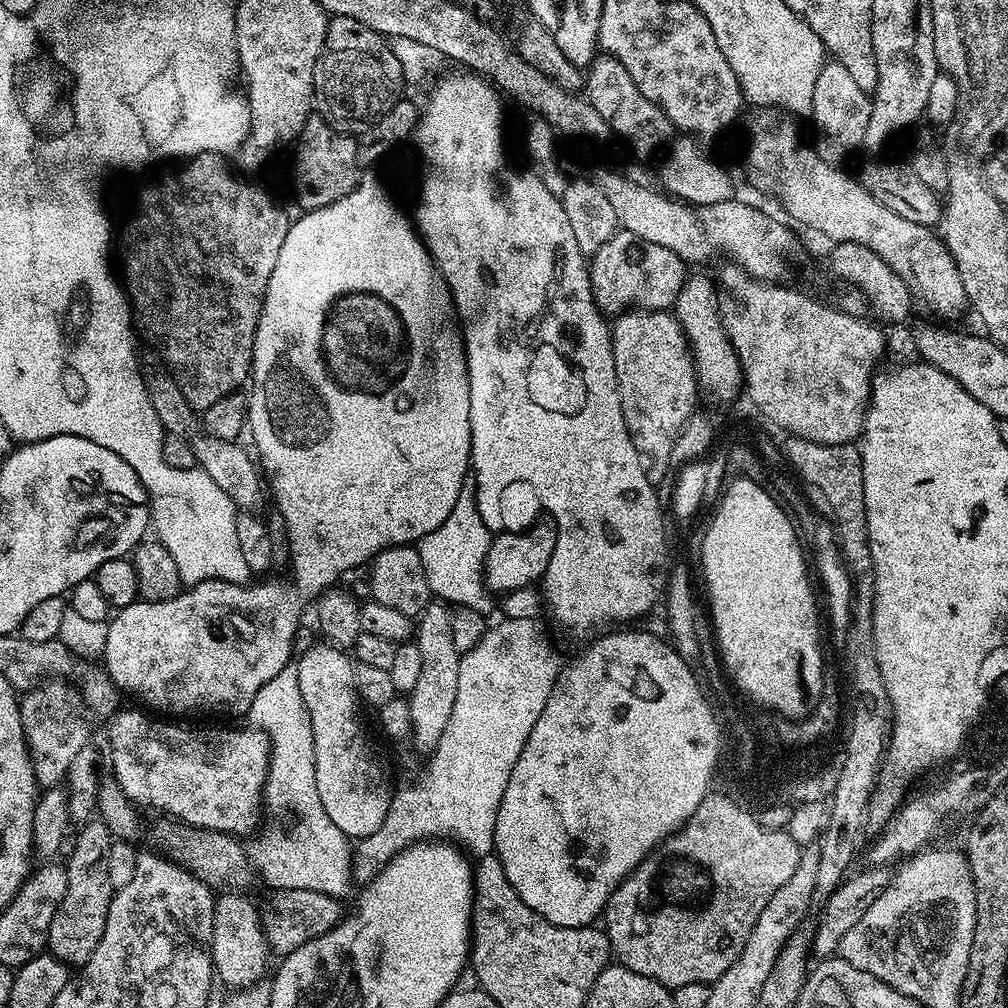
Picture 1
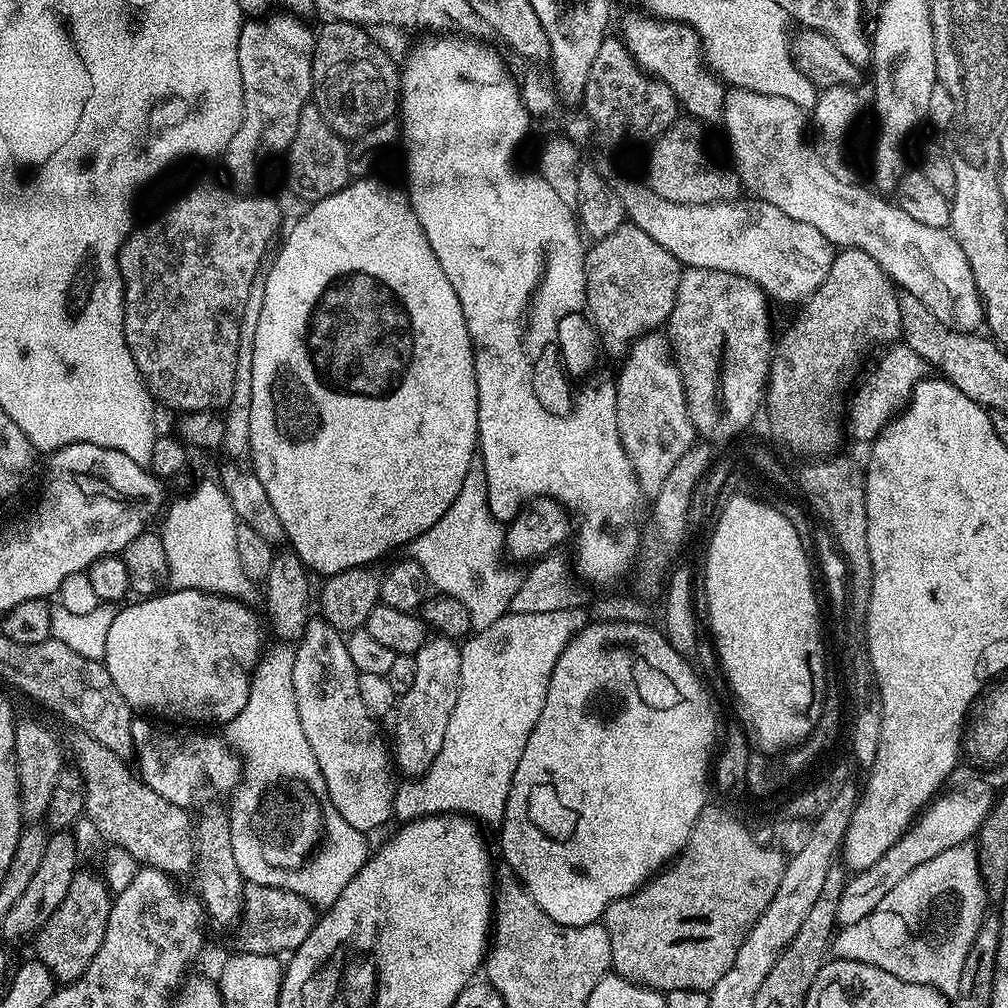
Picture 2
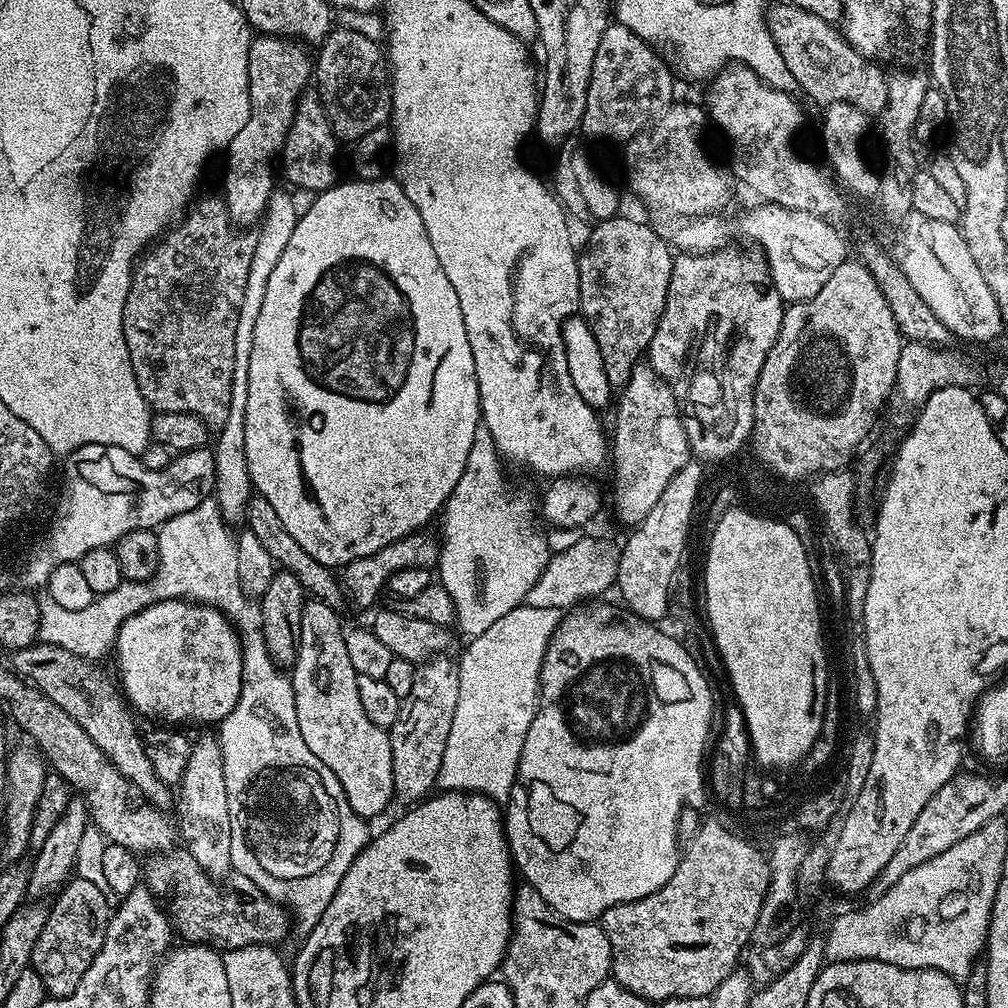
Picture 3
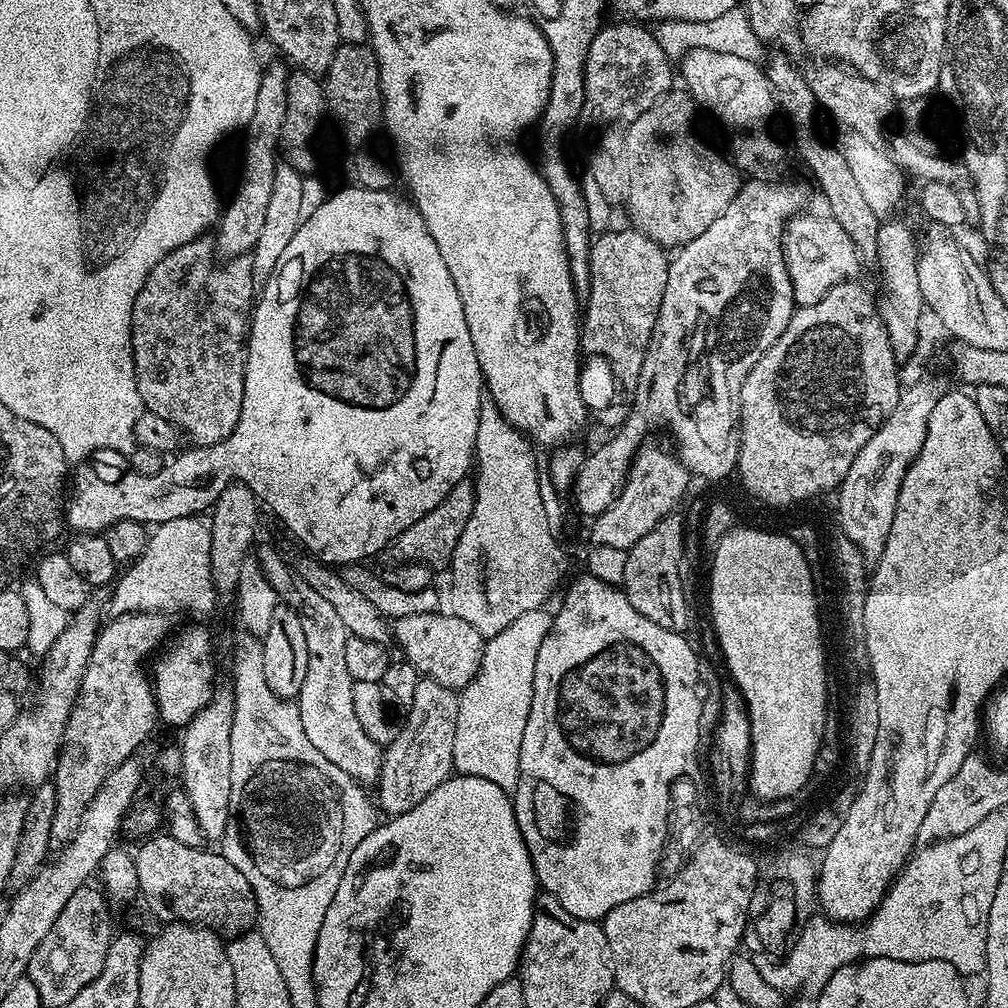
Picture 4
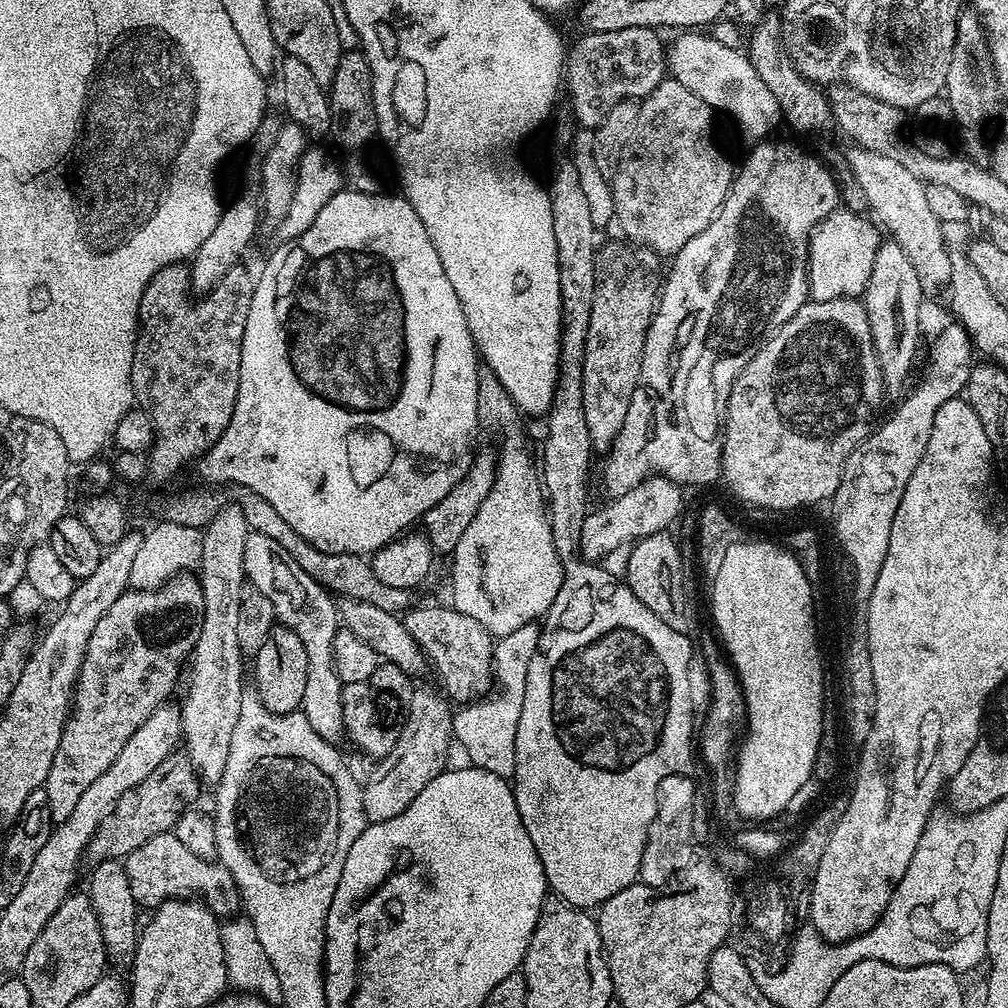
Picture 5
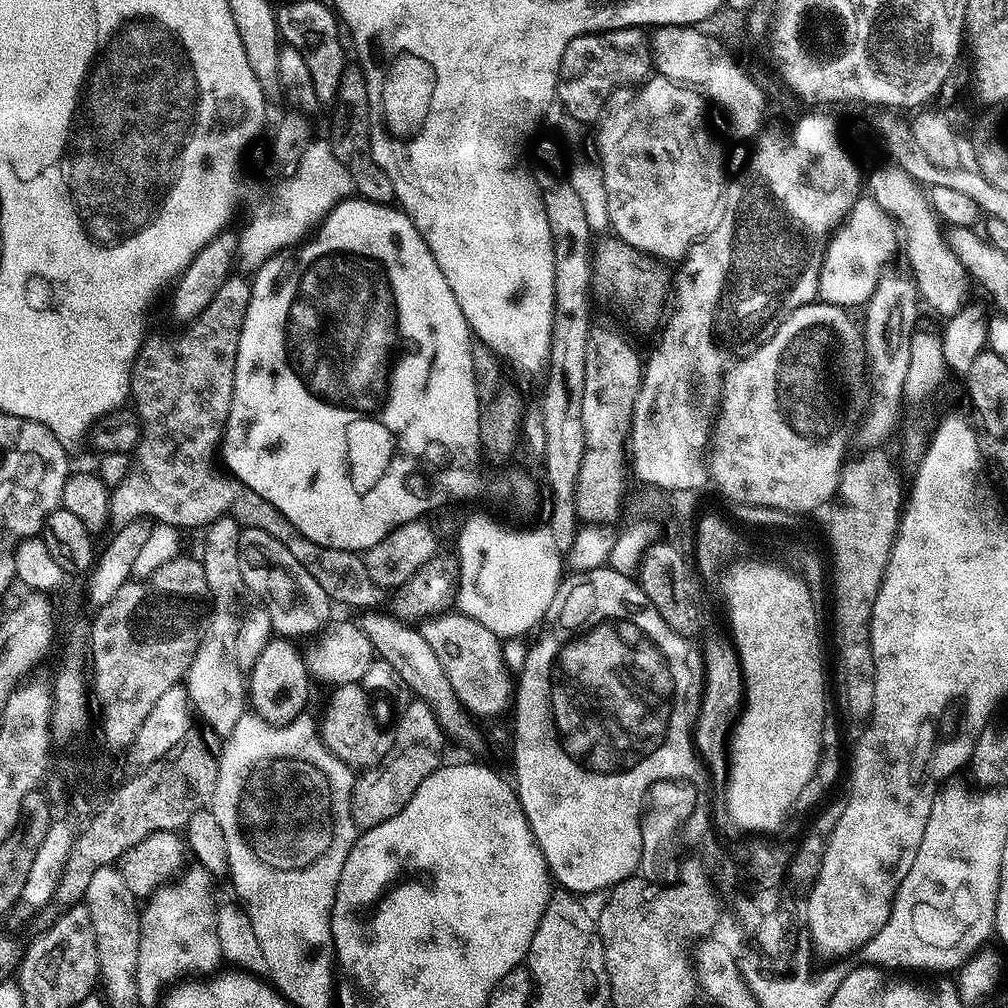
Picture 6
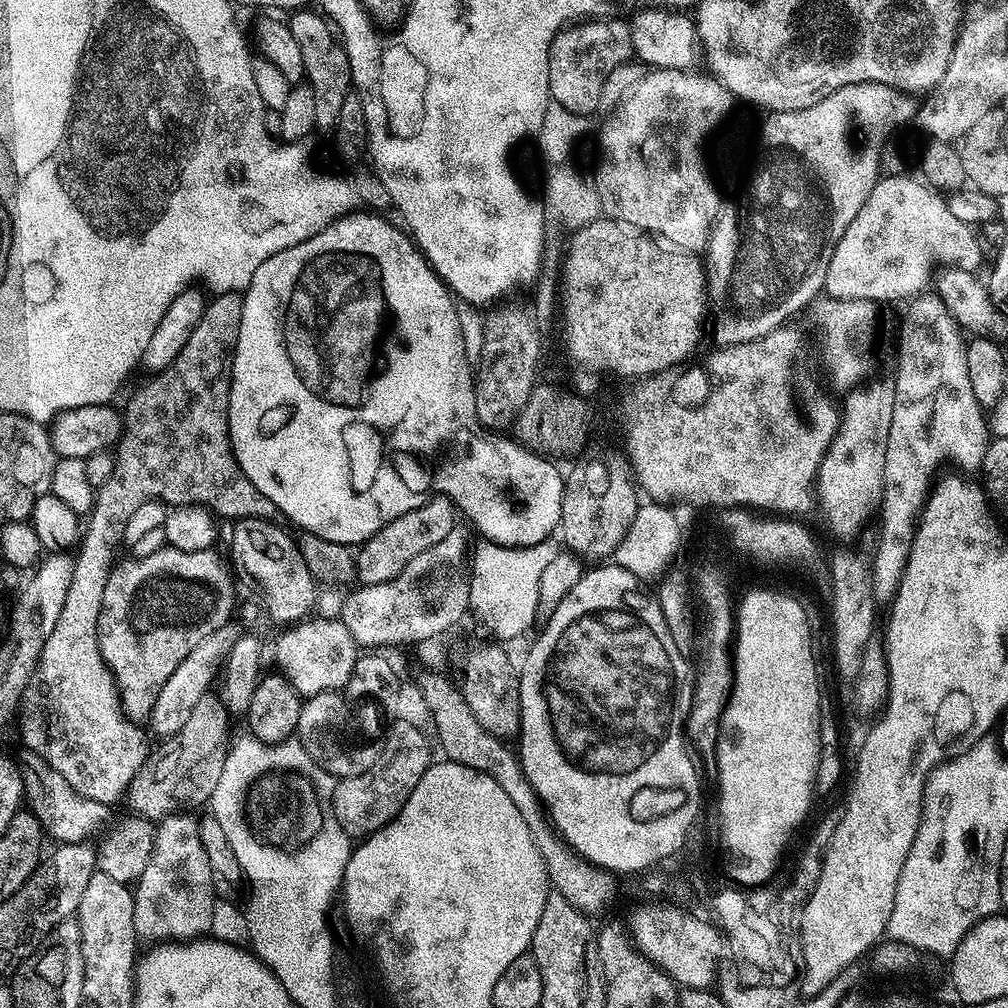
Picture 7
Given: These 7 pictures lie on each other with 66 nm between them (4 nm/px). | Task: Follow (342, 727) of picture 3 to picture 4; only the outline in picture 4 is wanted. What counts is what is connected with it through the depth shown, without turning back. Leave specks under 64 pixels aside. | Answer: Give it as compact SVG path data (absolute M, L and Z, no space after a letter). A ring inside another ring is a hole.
M262 549L258 553L258 559L270 586L276 591L277 597L296 612L306 636L308 659L298 703L302 718L302 730L306 730L306 738L310 738L310 746L314 746L314 750L318 750L318 754L322 754L322 758L326 758L326 762L334 762L334 766L338 766L338 770L346 770L346 774L350 774L350 778L356 780L357 784L361 786L375 785L376 781L380 779L380 767L384 761L384 754L381 745L376 744L374 738L370 738L370 734L366 734L366 730L362 730L358 718L354 715L353 678L348 669L349 634L346 626L342 626L337 612L316 591L310 590L310 586L306 586L306 582L302 582L296 575L293 565L289 561L287 564L274 549Z

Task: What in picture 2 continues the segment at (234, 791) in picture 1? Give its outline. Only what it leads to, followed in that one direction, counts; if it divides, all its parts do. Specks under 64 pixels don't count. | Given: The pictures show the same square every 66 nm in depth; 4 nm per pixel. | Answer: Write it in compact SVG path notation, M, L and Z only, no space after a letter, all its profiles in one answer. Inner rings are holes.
M136 718L132 721L132 750L134 753L135 771L139 780L150 790L154 790L162 798L174 802L179 808L191 809L196 795L204 788L204 783L209 780L216 788L228 788L232 790L239 785L242 779L242 760L234 751L227 739L216 736L207 736L204 730L188 730L192 732L167 732L164 728L155 728L147 719Z

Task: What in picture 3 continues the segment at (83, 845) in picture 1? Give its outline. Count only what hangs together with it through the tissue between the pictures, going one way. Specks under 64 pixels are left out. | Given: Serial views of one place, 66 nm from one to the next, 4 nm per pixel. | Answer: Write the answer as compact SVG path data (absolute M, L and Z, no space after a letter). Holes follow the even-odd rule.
M69 879L51 901L53 904L48 908L48 925L39 935L32 955L31 967L42 978L45 993L53 999L68 997L77 989L98 950L102 948L108 919L113 913L110 904L108 908L109 893L99 883L96 885L92 880L76 879Z

